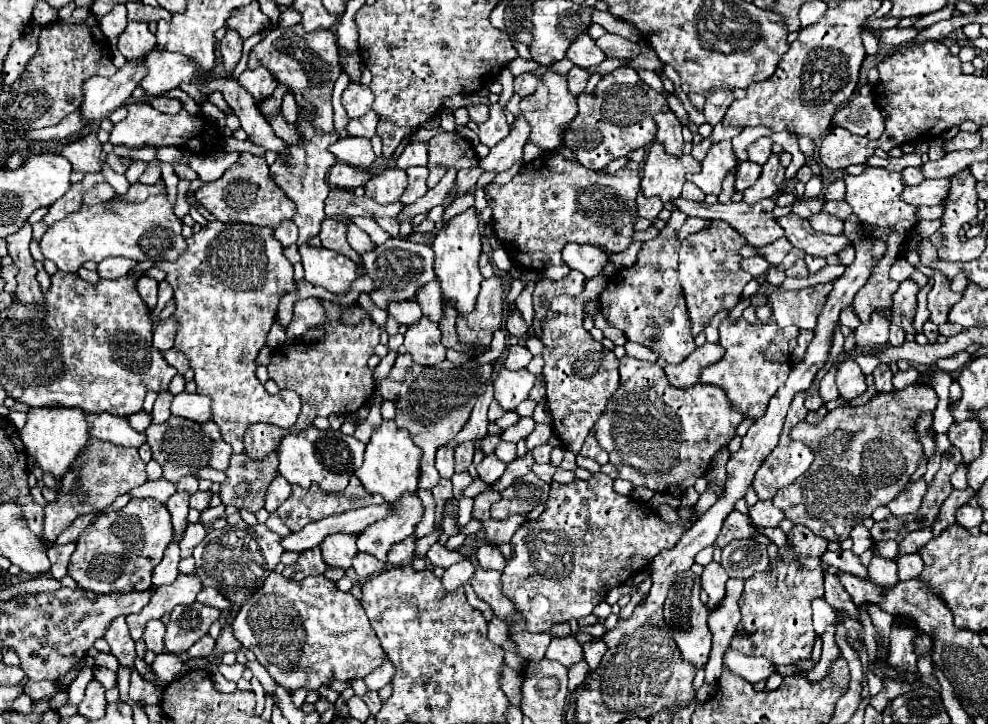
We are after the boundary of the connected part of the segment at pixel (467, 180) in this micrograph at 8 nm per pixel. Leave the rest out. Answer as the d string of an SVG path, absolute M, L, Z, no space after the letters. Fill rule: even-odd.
M479 165L477 167L471 167L469 171L459 171L457 173L457 191L459 191L459 195L467 193L469 187L475 187L475 183L477 183L477 179L481 175L483 175L483 171L479 169Z

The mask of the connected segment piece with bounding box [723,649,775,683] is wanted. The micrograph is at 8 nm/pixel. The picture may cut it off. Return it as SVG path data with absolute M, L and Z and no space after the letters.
M729 649L723 657L723 663L727 669L731 669L733 673L745 677L749 683L757 683L761 679L767 679L775 667L761 657L749 657L749 655L741 655L735 649Z

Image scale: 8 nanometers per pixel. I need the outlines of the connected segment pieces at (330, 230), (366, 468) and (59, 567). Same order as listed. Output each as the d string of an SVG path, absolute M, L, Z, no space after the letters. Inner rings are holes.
M327 217L323 223L321 223L321 231L319 231L319 239L321 239L321 245L327 247L327 249L333 249L341 255L347 255L355 265L357 265L357 275L365 275L365 267L361 263L361 255L357 251L353 251L345 239L345 223L335 219L335 217Z
M385 421L373 429L373 435L367 443L365 451L365 461L363 465L355 471L355 475L361 479L365 489L369 493L379 493L387 503L397 501L403 493L415 493L417 483L419 483L419 459L421 459L421 449L413 447L413 441L405 429L397 428L393 421Z
M68 543L48 549L47 556L51 562L50 572L55 579L61 580L67 575L67 567L75 547L75 543Z

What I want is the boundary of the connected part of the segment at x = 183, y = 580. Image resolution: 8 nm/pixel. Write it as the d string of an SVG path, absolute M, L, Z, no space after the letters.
M179 573L177 579L171 585L163 585L155 589L151 601L139 611L129 615L129 633L137 641L141 639L147 621L161 619L163 613L171 613L177 605L191 605L197 597L197 593L203 589L203 583L197 573L185 575Z

